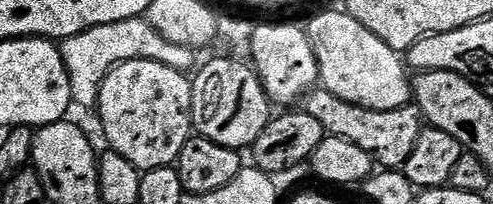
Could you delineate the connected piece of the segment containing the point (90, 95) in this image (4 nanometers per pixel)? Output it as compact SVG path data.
M140 16L129 20L117 20L113 24L101 24L97 28L89 28L77 36L69 36L62 39L61 49L63 63L69 72L71 81L71 97L74 105L94 107L99 101L101 84L105 76L117 64L134 58L152 58L157 64L169 64L177 66L184 72L191 72L200 65L196 47L173 44L173 40L165 40L157 28L147 21L146 17Z

